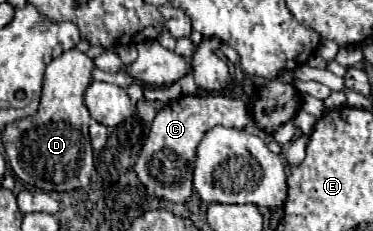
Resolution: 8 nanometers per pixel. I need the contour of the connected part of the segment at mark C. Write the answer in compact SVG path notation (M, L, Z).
M183 95L177 101L171 101L165 105L153 119L149 137L139 153L139 159L135 163L135 173L145 185L147 193L153 197L163 197L173 203L187 203L189 197L193 195L193 163L195 163L195 153L197 153L197 143L201 143L205 131L223 125L223 127L241 127L245 129L251 123L251 111L249 105L241 99L231 99L225 95L207 95L207 97L197 97L197 95Z

